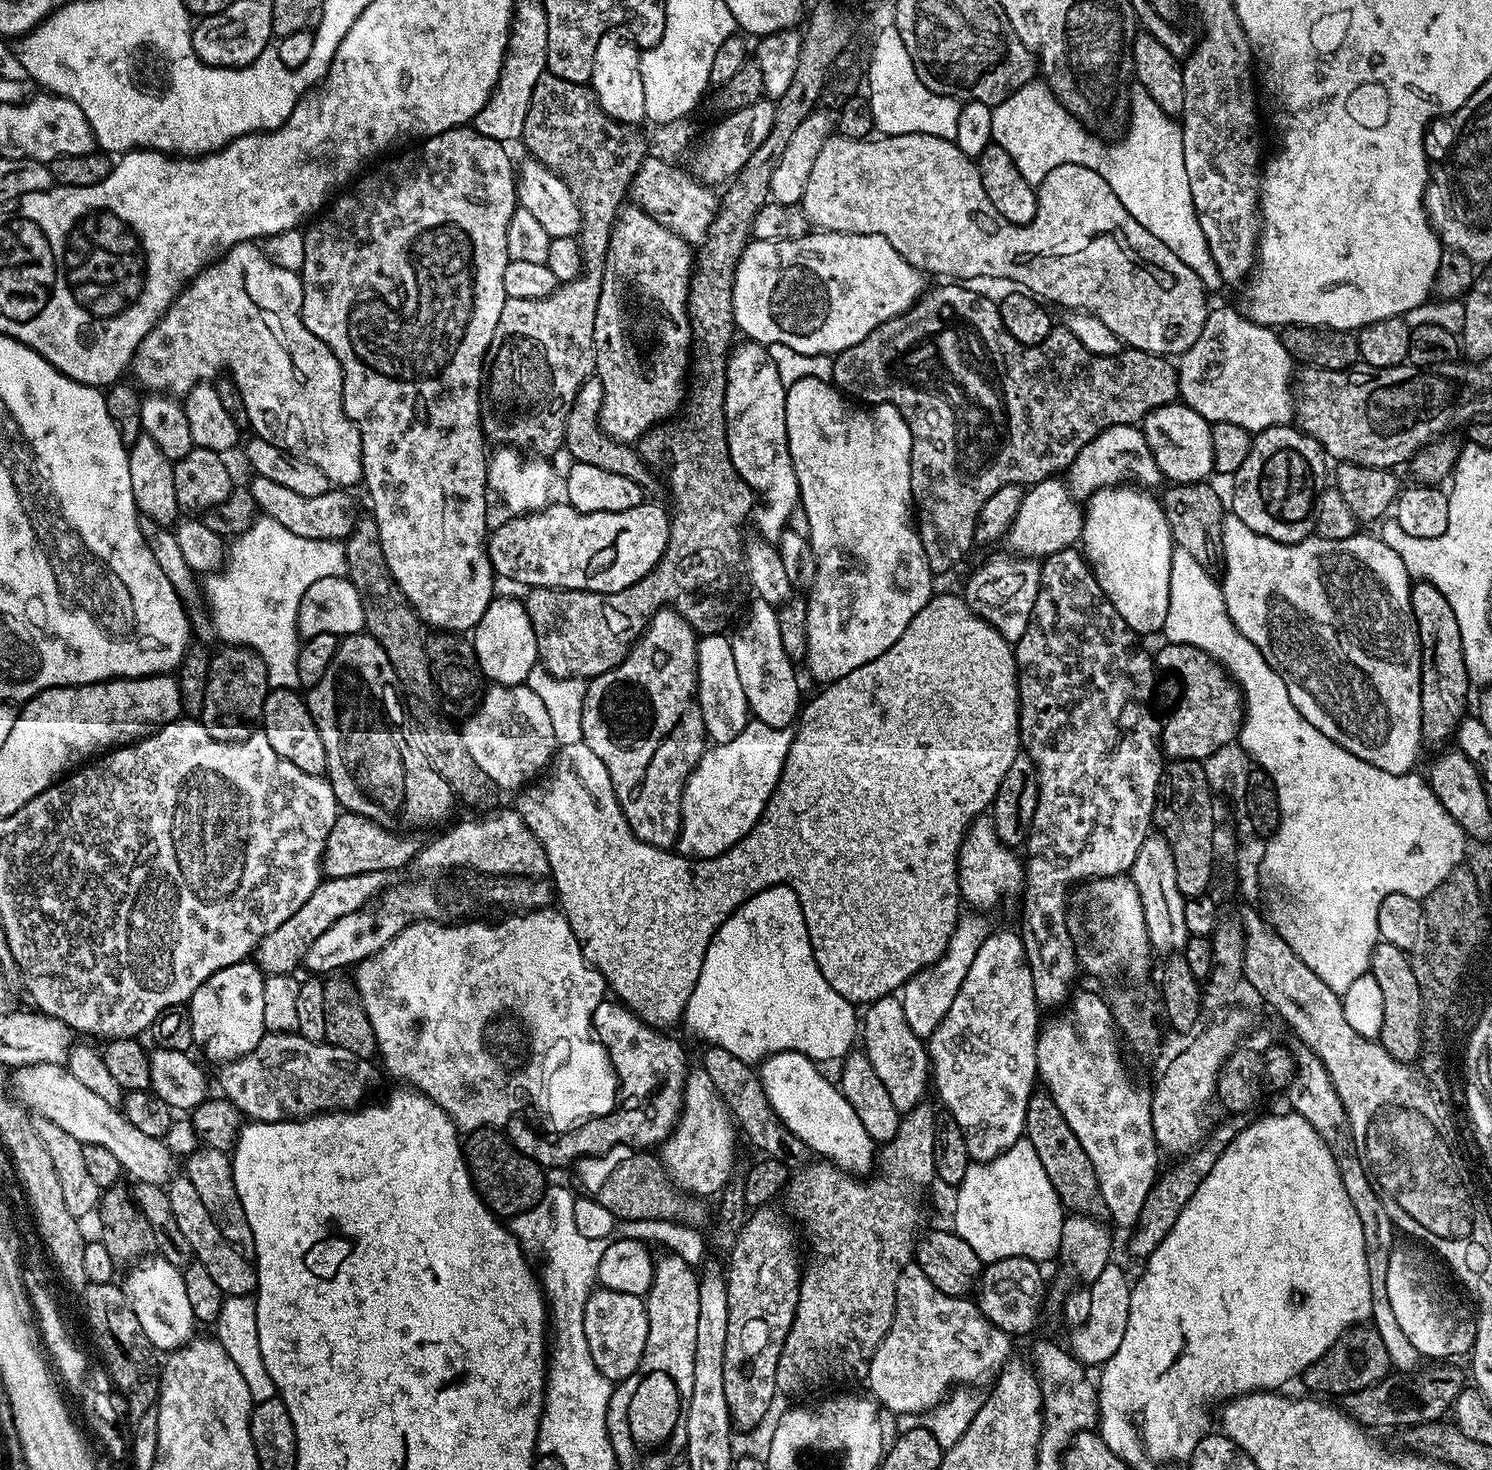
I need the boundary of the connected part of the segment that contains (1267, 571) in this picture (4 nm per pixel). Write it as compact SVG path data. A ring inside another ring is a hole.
M1228 514L1220 528L1220 537L1224 543L1222 555L1224 555L1224 580L1222 576L1222 587L1224 589L1224 601L1226 610L1234 622L1237 630L1266 658L1266 662L1286 682L1286 690L1290 694L1290 702L1326 738L1338 742L1350 754L1370 762L1370 766L1378 766L1378 770L1386 770L1386 774L1406 774L1413 771L1417 766L1416 759L1420 756L1420 744L1422 737L1420 727L1422 726L1422 694L1420 693L1420 675L1422 674L1422 662L1420 661L1420 634L1416 628L1415 616L1411 608L1411 590L1414 585L1413 577L1408 575L1406 566L1402 566L1402 558L1394 554L1390 546L1381 540L1379 535L1363 536L1357 534L1350 538L1341 540L1327 540L1318 535L1307 536L1297 544L1283 544L1274 542L1265 536L1254 534L1242 518Z

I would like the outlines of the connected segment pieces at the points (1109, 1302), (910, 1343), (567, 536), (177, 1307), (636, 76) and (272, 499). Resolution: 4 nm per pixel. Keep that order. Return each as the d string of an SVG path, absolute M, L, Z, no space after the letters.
M1113 1262L1102 1270L1097 1280L1090 1284L1090 1314L1086 1322L1075 1329L1070 1351L1085 1366L1102 1366L1107 1360L1117 1359L1119 1348L1125 1347L1126 1322L1130 1318L1130 1294L1132 1284L1128 1276Z
M913 1262L904 1267L896 1297L896 1316L886 1338L882 1338L878 1350L872 1356L866 1377L869 1388L867 1391L881 1409L888 1411L889 1408L890 1411L901 1412L904 1416L912 1416L915 1412L927 1414L949 1395L953 1386L984 1384L988 1379L991 1381L1009 1363L1008 1355L1012 1352L1013 1341L1008 1333L991 1324L980 1313L979 1307L970 1301L971 1299L963 1296L942 1294L942 1290L938 1290L938 1286L934 1286L934 1282L926 1278L919 1264Z
M552 502L538 512L516 514L508 519L512 520L498 525L493 532L491 529L486 540L493 573L516 584L525 584L528 590L573 588L579 592L617 592L641 580L662 558L672 525L669 509L651 502L621 512L579 512L573 504Z
M148 1258L139 1266L129 1267L127 1272L128 1277L122 1280L124 1296L138 1316L139 1325L153 1349L160 1351L161 1348L164 1354L171 1354L183 1348L193 1339L195 1332L192 1331L198 1328L194 1310L190 1310L190 1297L186 1295L183 1271L163 1258Z
M611 28L598 42L598 50L594 54L594 70L590 87L598 98L600 108L611 120L617 120L620 124L639 125L646 117L646 90L642 88L642 74L640 73L640 54L641 49L636 48L636 44L620 28Z
M253 475L251 479L250 491L257 509L263 515L274 518L274 522L282 522L282 526L286 526L290 534L298 534L298 538L343 541L356 524L358 511L347 491L330 490L326 494L314 494L314 498L306 498L286 486L278 486L278 482L270 482L270 478Z

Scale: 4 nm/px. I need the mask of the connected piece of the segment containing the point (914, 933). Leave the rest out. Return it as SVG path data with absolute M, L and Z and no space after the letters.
M944 592L940 596L939 593L933 595L932 599L926 602L926 606L922 606L922 610L918 610L918 614L914 614L910 626L906 626L906 630L902 630L902 638L898 638L898 642L894 642L894 646L890 646L890 650L878 654L878 658L874 658L874 662L866 662L866 666L858 666L858 670L850 670L850 674L825 683L821 688L824 689L822 689L809 704L807 701L802 713L799 715L798 725L800 724L800 726L798 727L797 725L795 727L790 754L784 763L784 773L780 776L780 782L764 811L763 817L731 848L731 850L723 852L721 856L715 856L709 860L701 860L699 858L685 856L676 850L655 848L638 839L630 830L630 826L622 814L622 806L614 794L614 786L610 782L610 774L606 770L606 762L602 762L602 758L598 758L598 754L594 754L594 750L590 750L590 746L586 746L583 742L563 745L563 747L557 751L547 771L535 782L529 783L515 793L515 812L526 822L526 826L530 826L530 830L534 834L534 838L538 838L542 850L548 852L548 870L550 879L556 889L558 908L570 922L570 930L574 934L574 938L578 938L582 954L593 968L598 969L598 971L604 975L605 985L610 989L611 995L630 1009L630 1011L636 1013L641 1020L645 1020L647 1024L651 1024L652 1027L657 1030L668 1030L671 1024L677 1023L679 1025L681 1021L683 1021L684 1011L690 1002L690 994L694 994L694 986L698 982L698 974L702 974L702 962L706 958L706 950L710 946L714 934L749 898L757 896L759 892L763 888L768 887L768 885L788 885L798 894L798 902L802 906L802 918L806 918L806 930L810 934L810 946L814 950L814 962L818 962L818 970L822 970L822 978L826 978L826 982L830 982L830 986L834 986L834 990L838 990L838 994L842 994L842 998L846 998L853 1006L867 1006L871 1004L873 1000L899 993L907 980L911 979L914 974L921 972L923 968L930 968L932 965L936 964L938 958L942 958L942 954L948 949L950 938L954 934L956 924L962 915L962 897L958 884L956 863L958 862L960 847L964 841L964 833L967 832L969 826L971 826L977 816L987 813L989 809L991 809L992 803L996 801L998 790L1002 786L1002 780L1013 771L1011 768L1016 764L1016 755L1021 755L1022 752L1020 742L1020 674L1016 667L1016 650L1013 641L1004 638L994 626L990 626L990 622L986 622L981 616L976 614L968 603L964 601L963 595L956 594L956 596L951 596L950 593Z

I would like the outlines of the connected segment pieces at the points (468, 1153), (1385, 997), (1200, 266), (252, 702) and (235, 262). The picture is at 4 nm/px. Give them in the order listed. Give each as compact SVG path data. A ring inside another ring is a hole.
M485 1126L467 1133L463 1141L464 1158L485 1204L501 1218L514 1218L530 1210L544 1197L545 1169L526 1154L522 1154L496 1126Z
M1377 944L1372 952L1370 974L1382 989L1382 1030L1378 1042L1399 1057L1410 1057L1416 1051L1416 1044L1424 1041L1424 995L1418 986L1418 978L1414 978L1412 960L1409 953L1398 946Z
M1033 78L1026 86L1014 90L1010 98L992 109L993 141L1014 158L1026 182L1038 186L1050 170L1067 164L1086 166L1102 174L1110 190L1118 194L1135 220L1146 226L1158 242L1170 246L1170 250L1198 274L1205 289L1212 290L1221 287L1222 281L1194 210L1190 178L1186 178L1183 133L1183 127L1173 116L1166 114L1166 110L1143 90L1131 93L1130 119L1117 144L1103 144L1097 133L1085 128L1060 105L1060 99L1040 78Z
M224 646L221 649L210 662L210 674L198 719L210 738L237 744L240 740L250 738L264 719L264 703L270 691L268 671L264 659L250 648Z
M259 243L236 244L233 248L227 249L215 262L209 264L203 272L200 272L188 287L172 301L171 306L160 317L159 322L149 330L146 338L142 338L136 351L136 357L130 365L130 372L131 375L136 375L148 387L147 391L152 394L183 394L189 392L196 384L215 381L221 374L227 373L238 386L238 390L242 390L242 398L246 402L248 424L256 431L253 433L259 439L283 448L285 452L302 454L304 459L314 462L314 466L318 466L318 470L322 470L322 474L326 474L329 485L348 490L351 489L351 484L359 485L364 479L360 431L356 428L354 421L344 413L344 371L340 369L338 358L317 336L310 334L310 330L306 330L304 319L300 316L303 297L304 282L295 271L275 265L263 252Z

